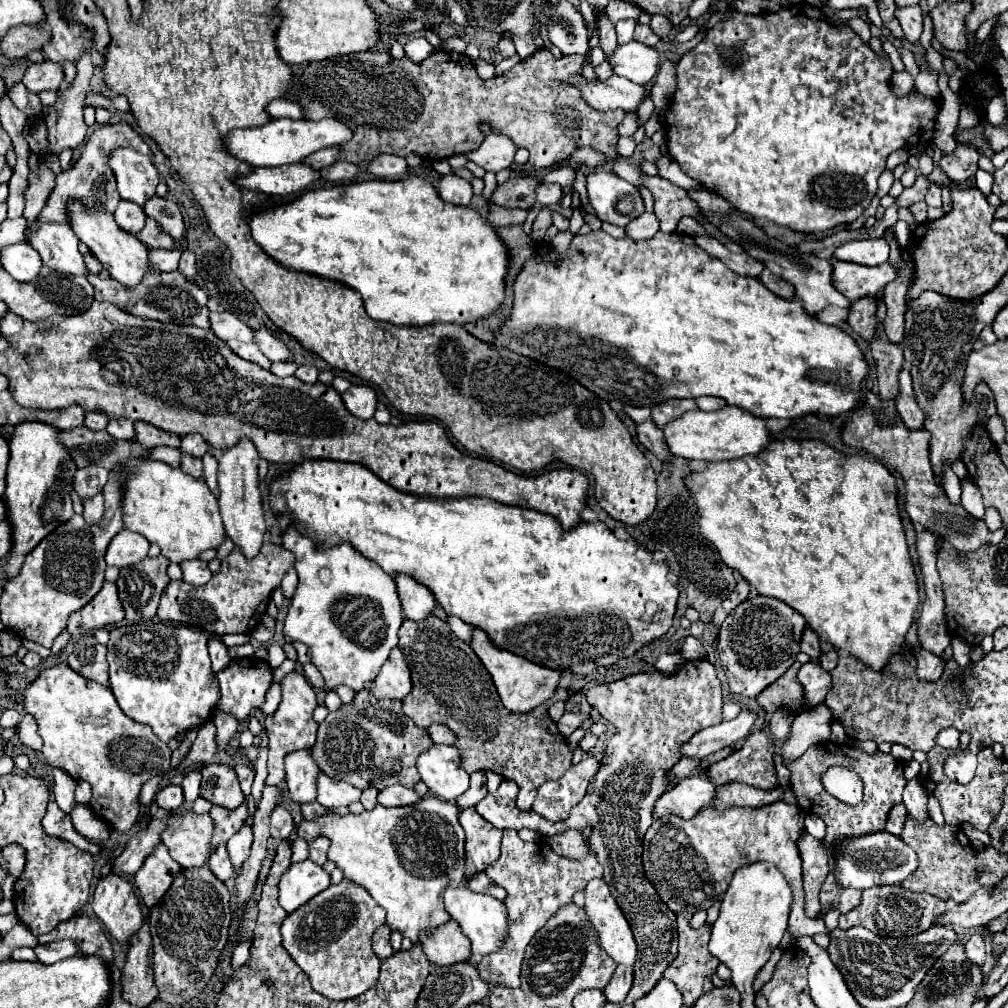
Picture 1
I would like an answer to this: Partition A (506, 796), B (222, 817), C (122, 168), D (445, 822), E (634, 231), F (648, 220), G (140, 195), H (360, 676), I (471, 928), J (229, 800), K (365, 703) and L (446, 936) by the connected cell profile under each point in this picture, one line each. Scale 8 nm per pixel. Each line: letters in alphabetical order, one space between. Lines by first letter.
A
B
C G
D
E F
H
I
J
K
L

